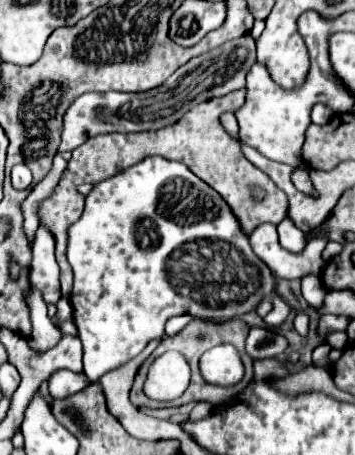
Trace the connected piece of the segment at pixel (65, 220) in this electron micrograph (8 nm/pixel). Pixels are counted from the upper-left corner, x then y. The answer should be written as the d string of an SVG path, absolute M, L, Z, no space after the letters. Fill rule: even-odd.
M227 95L207 99L193 109L189 109L177 123L163 127L157 131L141 131L136 133L105 133L85 141L81 147L73 151L73 157L67 165L67 171L61 177L59 187L53 197L47 201L47 215L41 215L41 223L53 229L57 241L57 263L60 267L60 287L64 297L69 297L73 287L73 271L67 261L67 231L81 217L85 209L85 195L75 195L75 187L83 183L99 183L105 181L123 169L131 167L146 157L159 155L171 161L184 163L209 187L213 187L237 213L241 227L249 235L261 223L279 223L287 215L287 197L285 193L271 181L267 173L257 169L251 161L245 159L241 151L241 141L231 137L221 125L223 105L227 105ZM253 189L261 189L265 193L263 201L255 201Z

